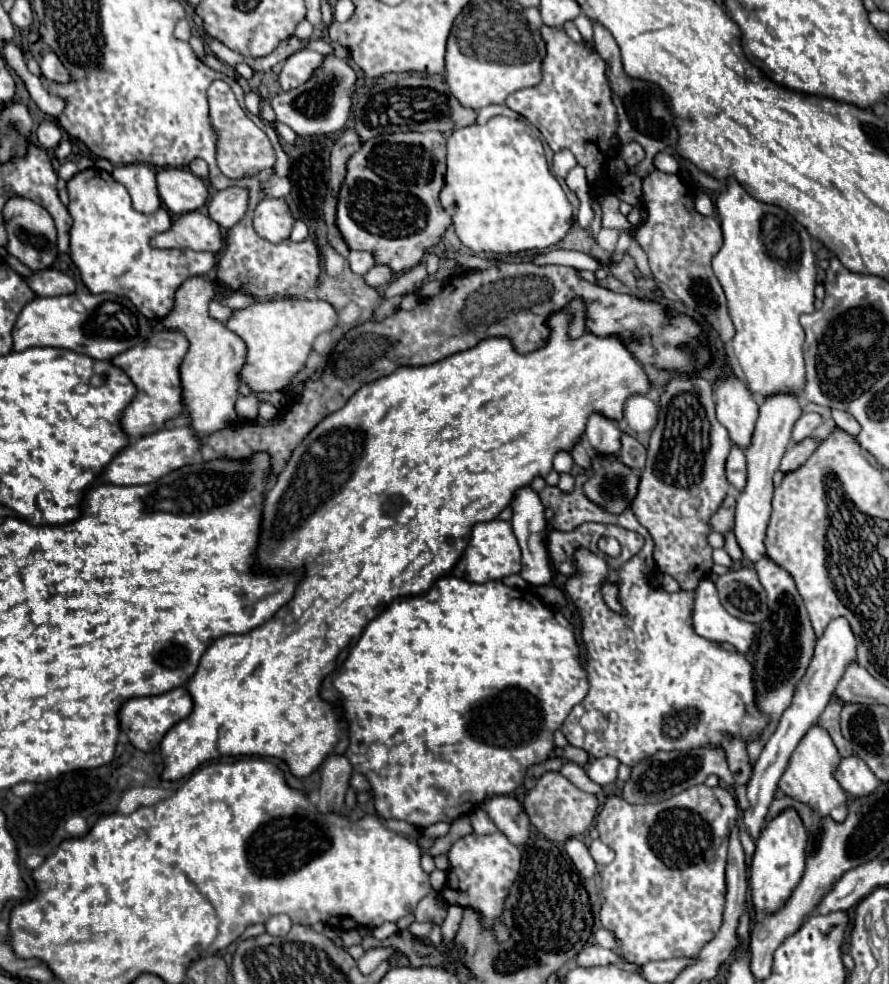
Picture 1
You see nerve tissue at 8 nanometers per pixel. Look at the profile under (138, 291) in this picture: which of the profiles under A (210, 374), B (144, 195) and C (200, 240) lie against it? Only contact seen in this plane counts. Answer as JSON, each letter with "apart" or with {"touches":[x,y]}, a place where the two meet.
{"A":{"touches":[177,291]},"B":{"touches":[130,197]},"C":{"touches":[176,247]}}

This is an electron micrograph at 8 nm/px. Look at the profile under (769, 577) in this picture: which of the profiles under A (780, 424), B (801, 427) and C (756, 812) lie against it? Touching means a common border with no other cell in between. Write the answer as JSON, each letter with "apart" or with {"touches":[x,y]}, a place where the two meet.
{"A":{"touches":[759,560]},"B":"apart","C":{"touches":[791,701]}}

